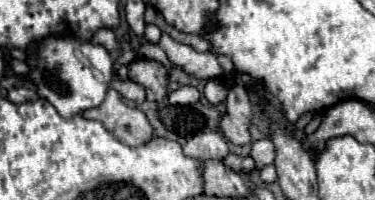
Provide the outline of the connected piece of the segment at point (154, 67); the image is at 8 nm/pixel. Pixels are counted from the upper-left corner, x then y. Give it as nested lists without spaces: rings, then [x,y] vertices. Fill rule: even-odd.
[[[136,59],[128,65],[128,77],[146,87],[150,101],[160,101],[168,93],[168,75],[158,61]]]

